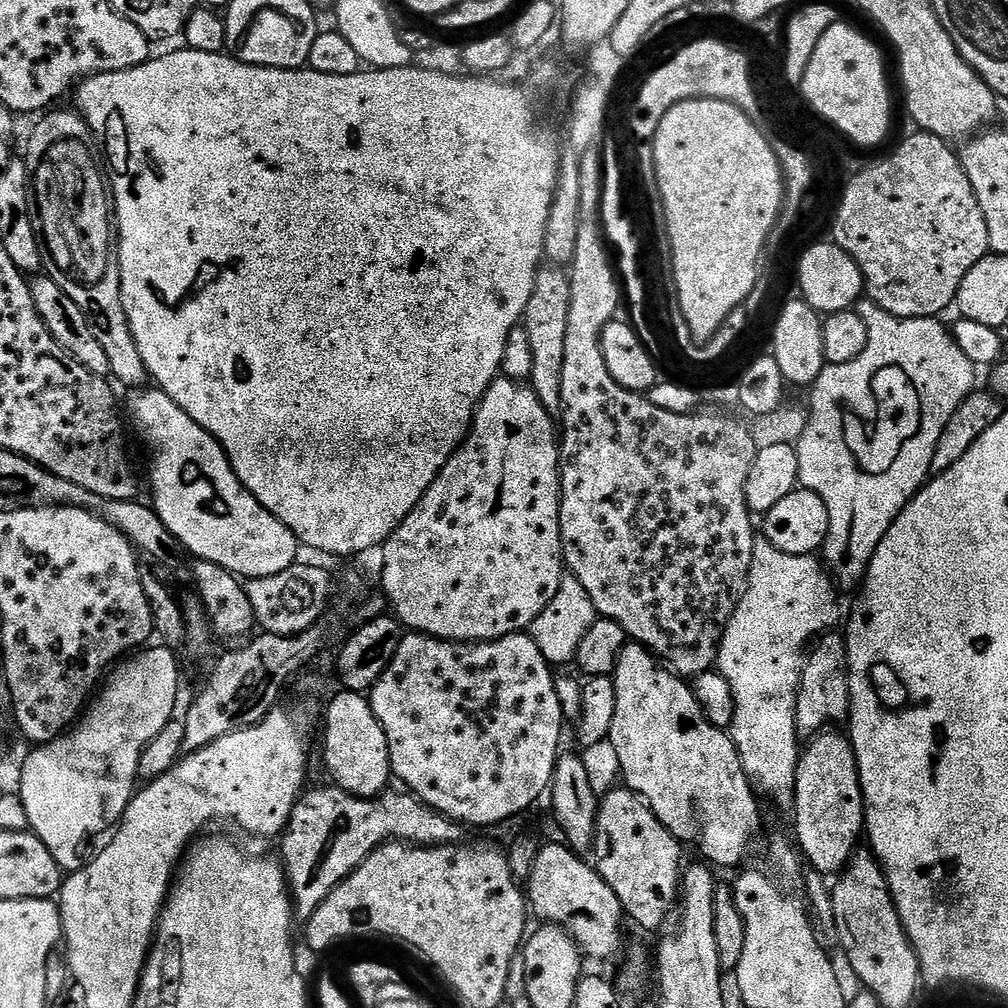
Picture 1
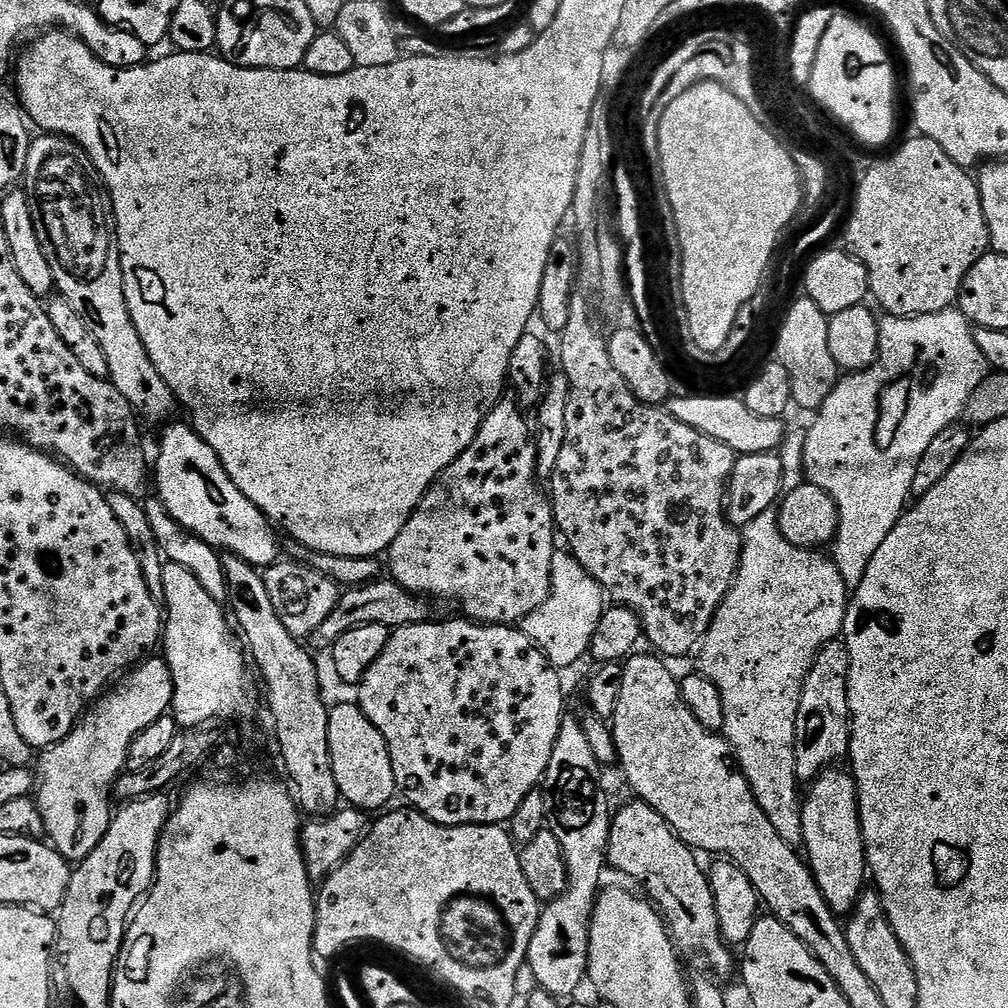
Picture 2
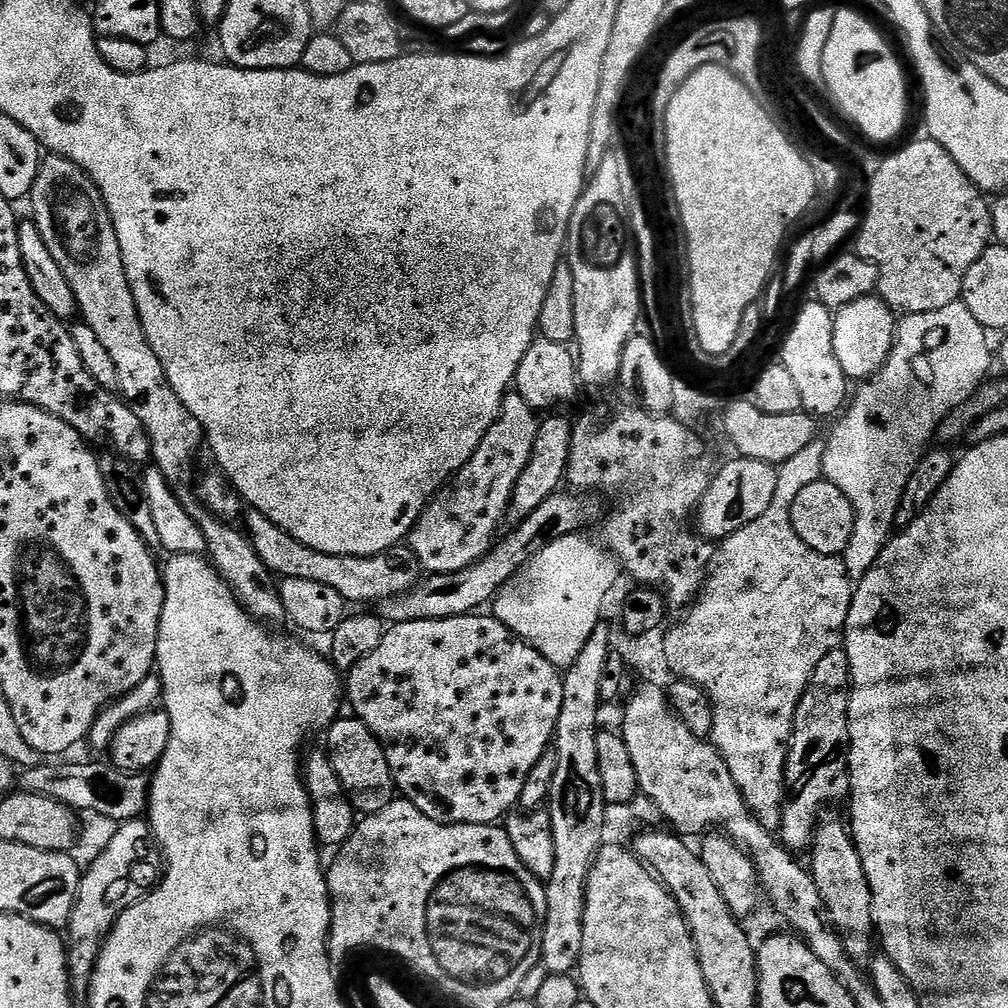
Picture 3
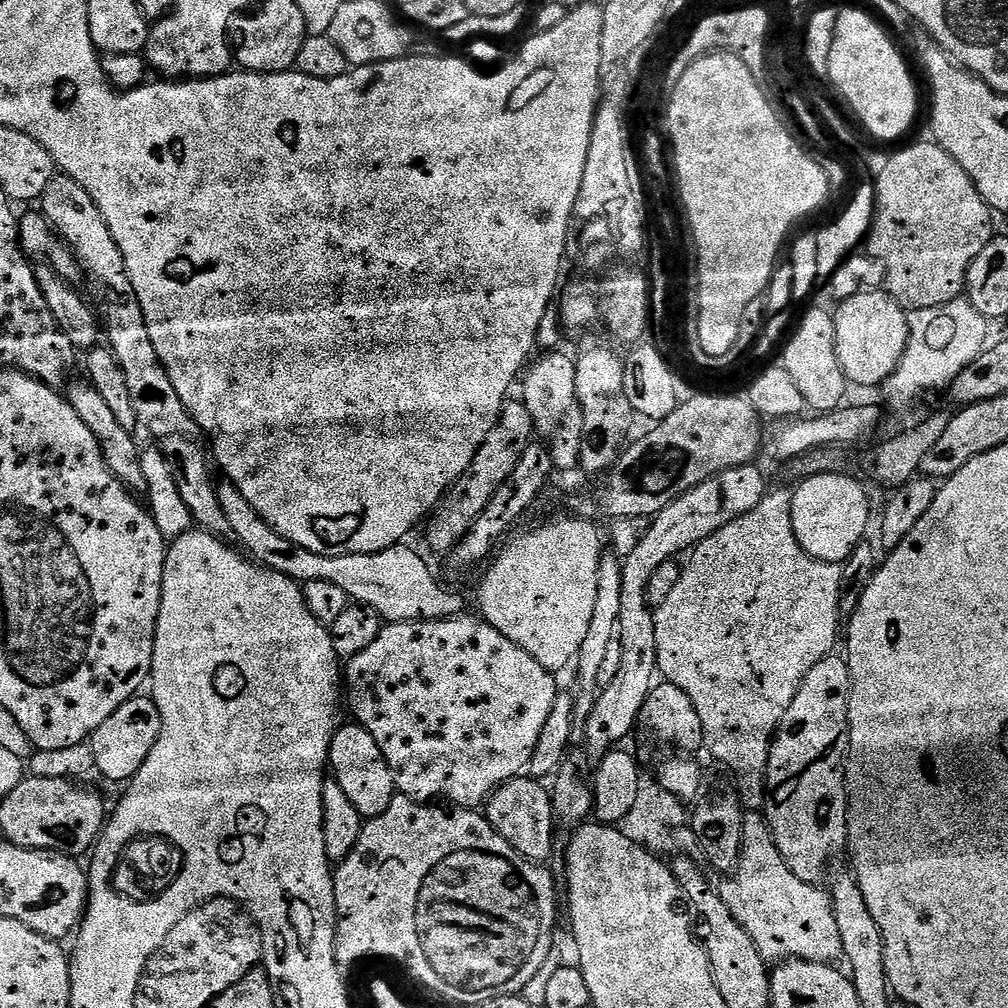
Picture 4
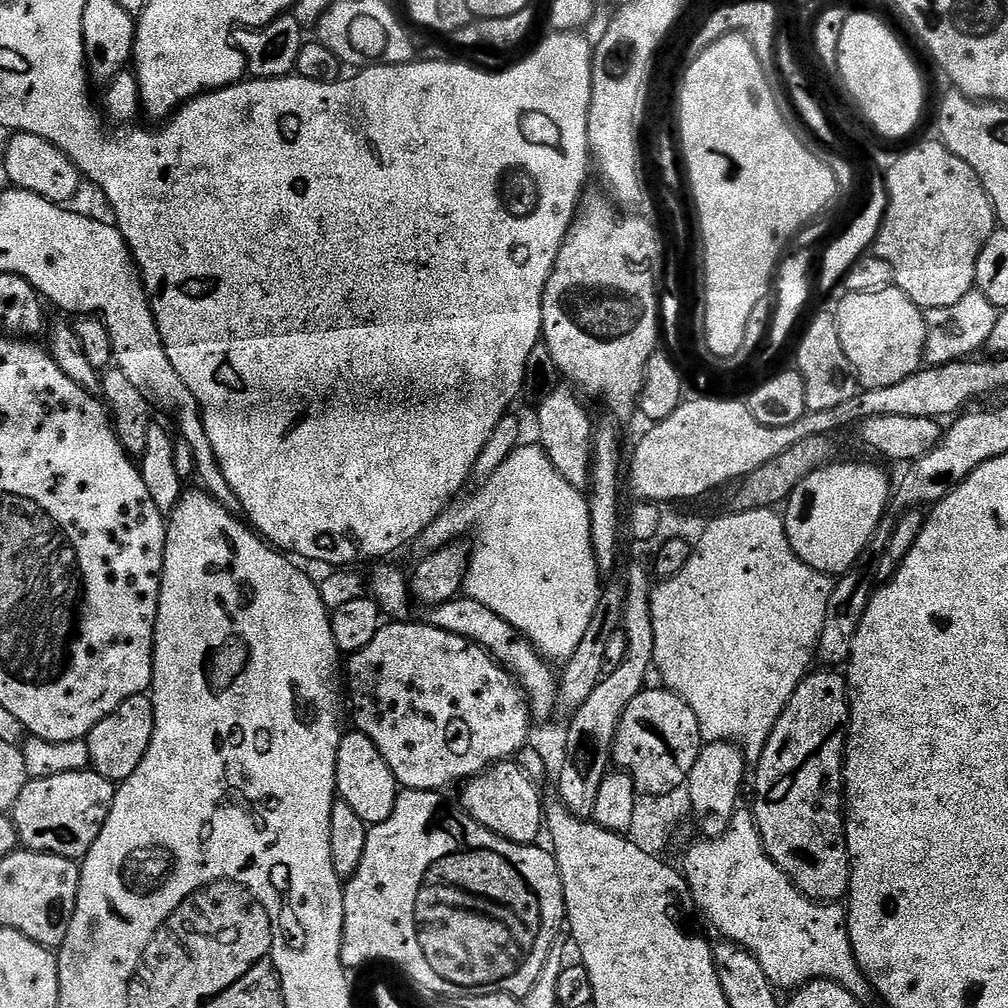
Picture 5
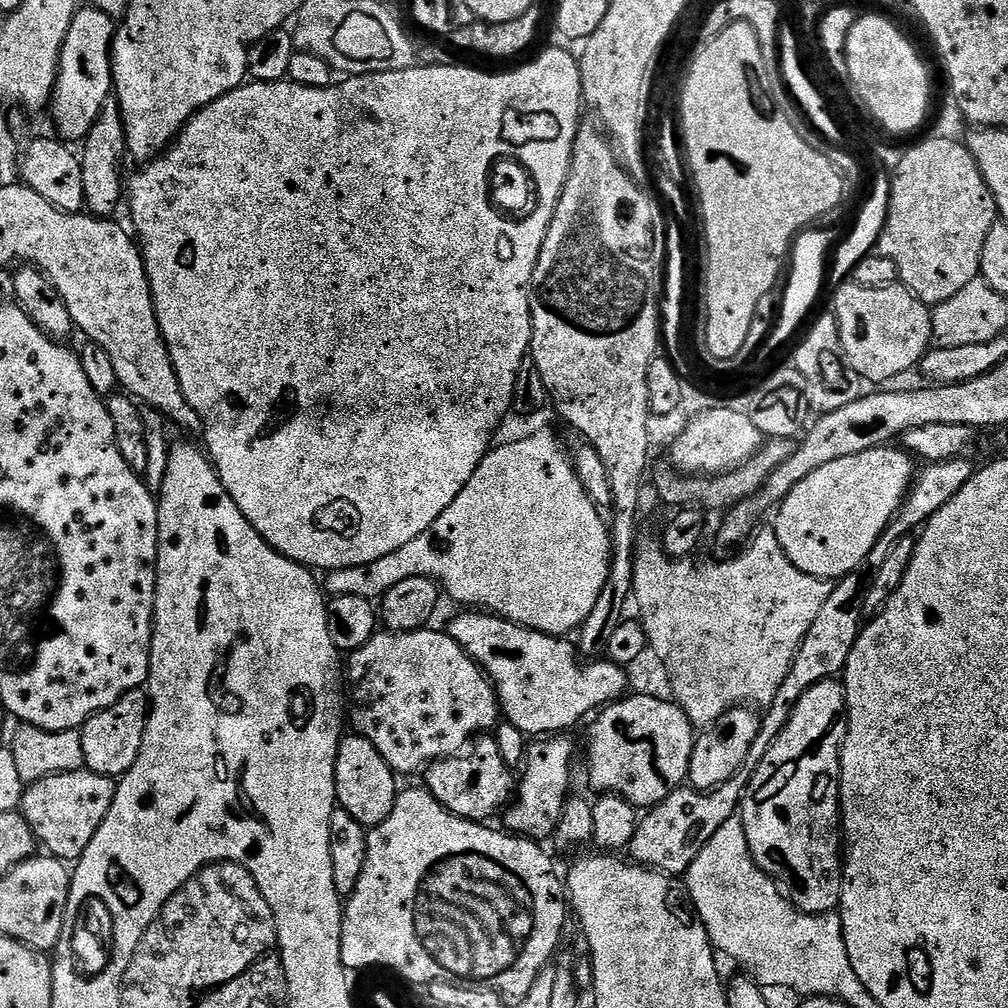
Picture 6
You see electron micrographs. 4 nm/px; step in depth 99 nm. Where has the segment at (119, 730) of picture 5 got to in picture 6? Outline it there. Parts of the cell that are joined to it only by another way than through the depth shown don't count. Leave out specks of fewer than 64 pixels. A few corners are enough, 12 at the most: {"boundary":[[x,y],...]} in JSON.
{"boundary":[[127,692],[79,729],[84,768],[124,776],[138,762],[150,701]]}

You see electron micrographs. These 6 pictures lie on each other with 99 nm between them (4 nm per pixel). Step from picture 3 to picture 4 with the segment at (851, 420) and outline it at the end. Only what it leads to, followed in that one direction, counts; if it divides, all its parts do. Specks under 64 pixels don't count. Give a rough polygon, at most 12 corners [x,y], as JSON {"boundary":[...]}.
{"boundary":[[967,298],[918,308],[882,385],[892,408],[947,389],[990,322]]}

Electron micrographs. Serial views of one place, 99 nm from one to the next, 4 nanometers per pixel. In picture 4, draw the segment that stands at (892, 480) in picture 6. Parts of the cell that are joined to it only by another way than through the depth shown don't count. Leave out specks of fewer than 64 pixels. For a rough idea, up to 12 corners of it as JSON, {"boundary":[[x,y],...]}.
{"boundary":[[843,471],[792,492],[794,534],[843,565],[865,539],[868,492]]}

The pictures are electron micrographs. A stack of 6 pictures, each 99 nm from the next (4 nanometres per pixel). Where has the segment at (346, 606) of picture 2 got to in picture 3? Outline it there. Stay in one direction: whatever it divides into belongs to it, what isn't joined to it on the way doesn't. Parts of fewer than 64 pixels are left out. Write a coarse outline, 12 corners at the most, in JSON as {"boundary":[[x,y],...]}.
{"boundary":[[561,490],[466,570],[425,575],[379,601],[380,619],[483,609],[545,544],[606,508]]}

